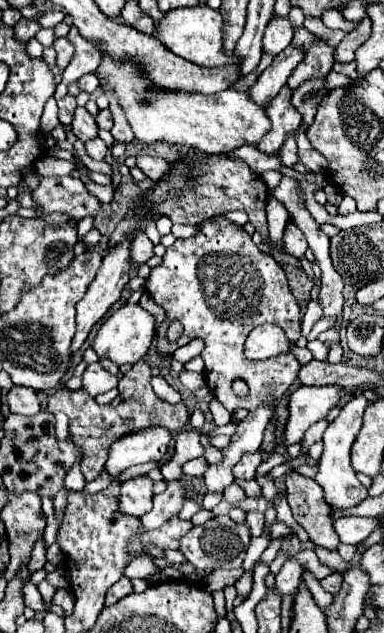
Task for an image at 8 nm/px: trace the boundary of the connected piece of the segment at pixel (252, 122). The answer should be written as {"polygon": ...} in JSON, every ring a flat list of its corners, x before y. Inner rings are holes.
{"polygon":[[101,53,101,65,97,67,97,73,105,75,109,89,113,89,119,97,127,121,141,143,165,141,171,145,195,147,203,153,229,153,237,147,243,147,245,143,257,145,261,137,271,129,265,109,257,107,249,99,249,93,241,93,235,89,219,91,217,95,147,91,147,79,143,77,143,67,137,59,115,63,105,53],[141,97,147,103,141,103]]}

